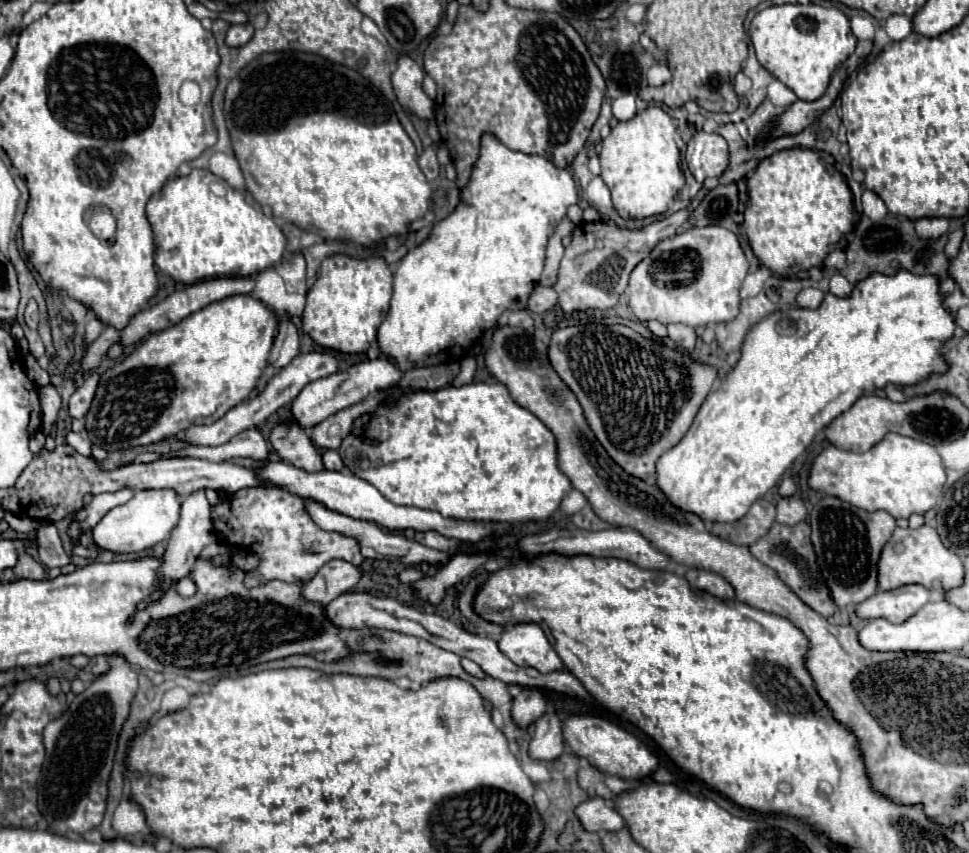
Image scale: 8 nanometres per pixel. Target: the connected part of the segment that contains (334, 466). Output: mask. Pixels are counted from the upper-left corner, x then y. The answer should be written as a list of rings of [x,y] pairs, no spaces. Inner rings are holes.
[[[330,449],[324,451],[322,463],[324,463],[324,467],[326,467],[328,471],[342,471],[342,469],[344,469],[344,463],[342,463],[340,455],[338,455],[336,451],[330,451]]]

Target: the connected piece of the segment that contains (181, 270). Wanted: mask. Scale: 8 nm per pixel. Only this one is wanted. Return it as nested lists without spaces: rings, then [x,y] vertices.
[[[192,169],[190,175],[168,181],[160,189],[160,195],[152,195],[152,199],[146,205],[146,211],[150,225],[154,229],[154,261],[158,269],[184,285],[194,285],[198,281],[216,277],[256,275],[278,263],[286,247],[286,239],[280,227],[268,215],[264,215],[260,207],[250,203],[240,191],[232,189],[224,179],[212,175],[208,169]]]

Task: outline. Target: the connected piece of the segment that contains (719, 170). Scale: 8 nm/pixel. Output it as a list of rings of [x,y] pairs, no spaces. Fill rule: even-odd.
[[[698,131],[686,149],[686,163],[698,183],[708,177],[720,177],[728,167],[728,145],[718,133]]]

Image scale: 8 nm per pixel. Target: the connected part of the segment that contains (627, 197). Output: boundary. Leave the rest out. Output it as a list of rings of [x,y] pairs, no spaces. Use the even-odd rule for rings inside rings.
[[[648,107],[630,121],[612,125],[610,135],[602,141],[598,153],[602,173],[614,201],[614,209],[622,219],[646,219],[668,211],[670,201],[684,187],[686,179],[680,167],[680,149],[674,141],[674,119],[660,107]]]

